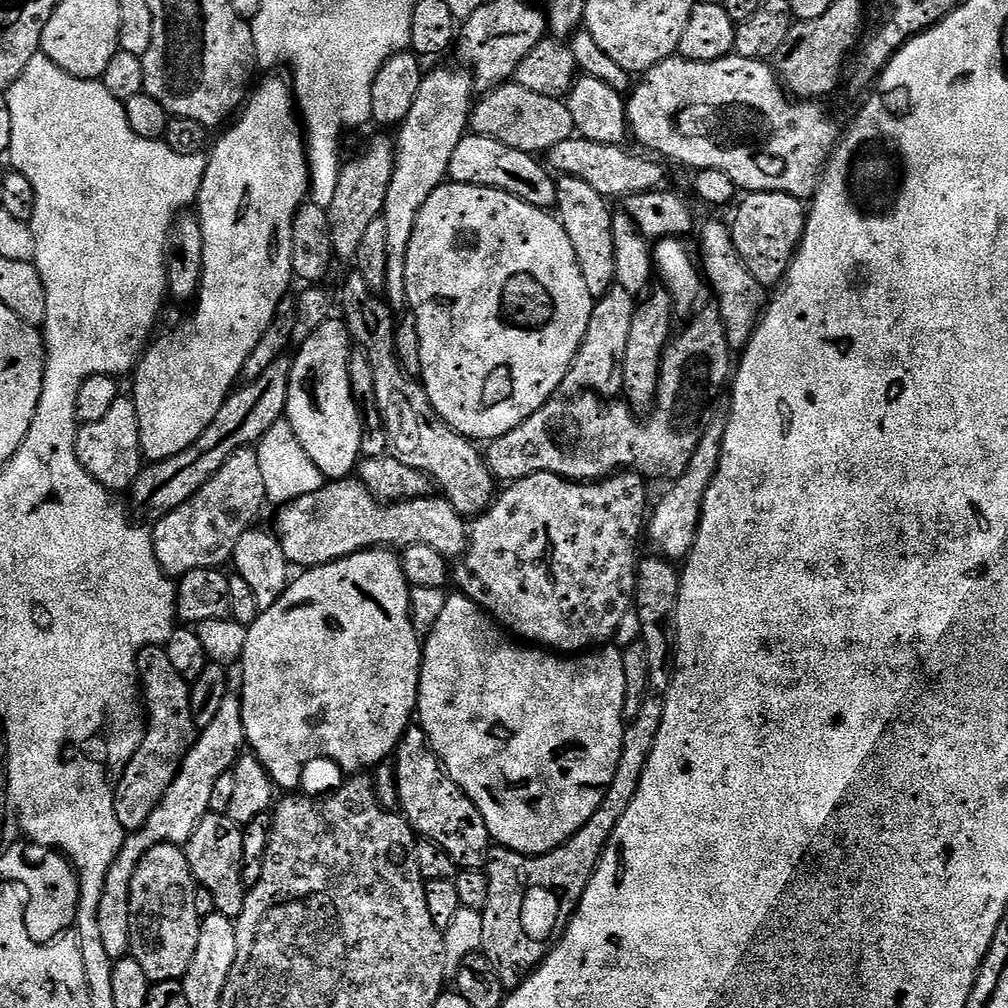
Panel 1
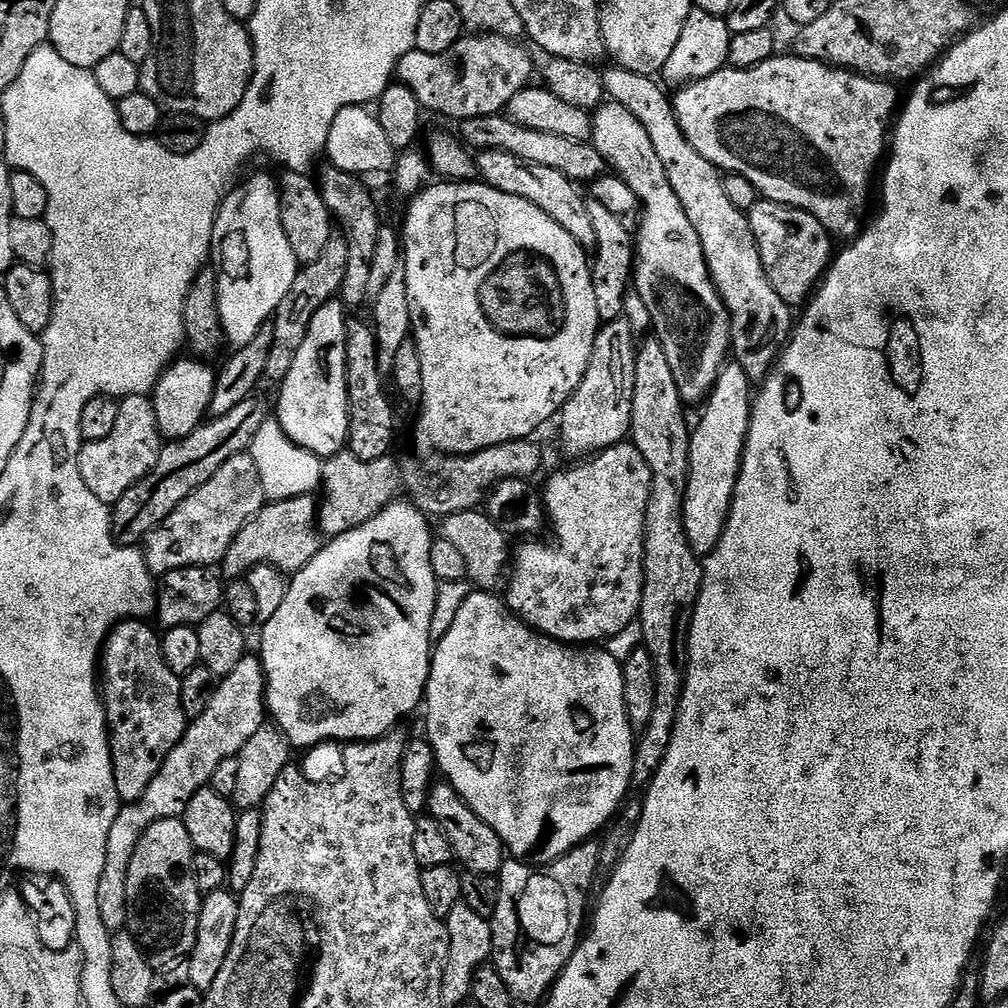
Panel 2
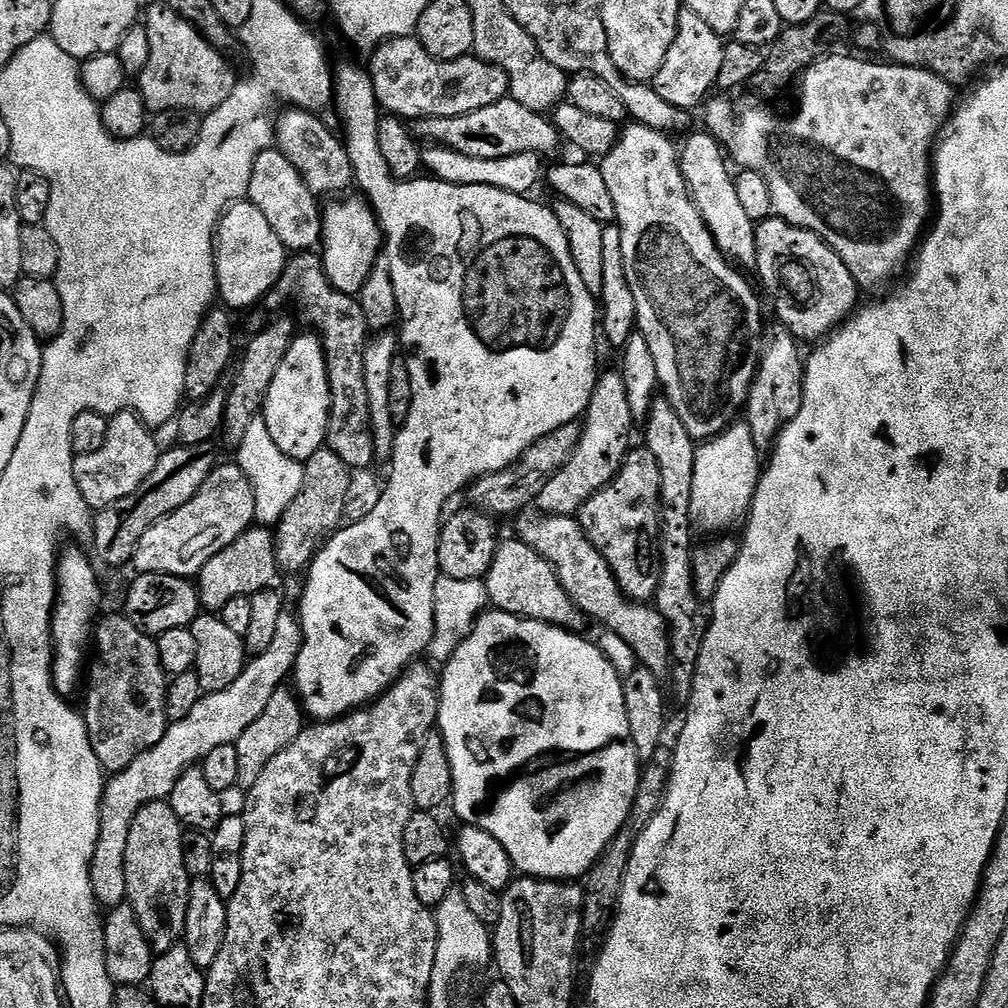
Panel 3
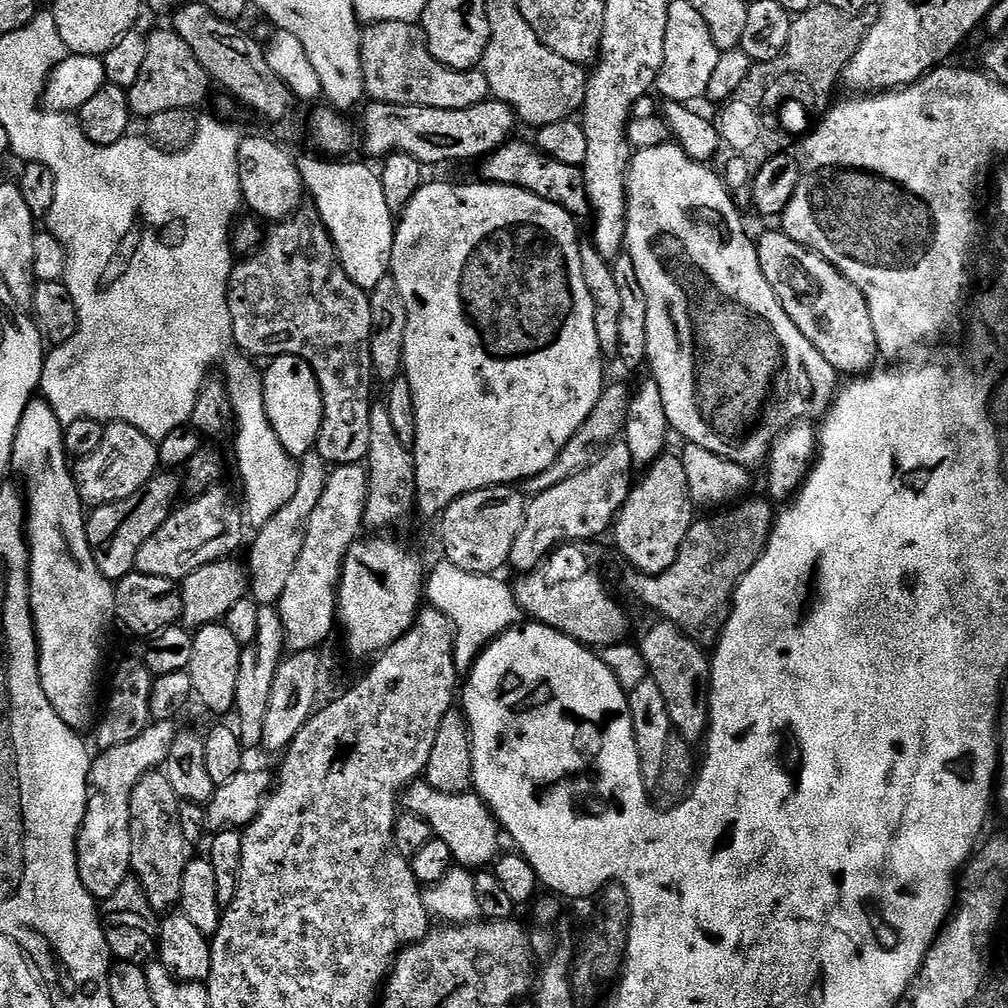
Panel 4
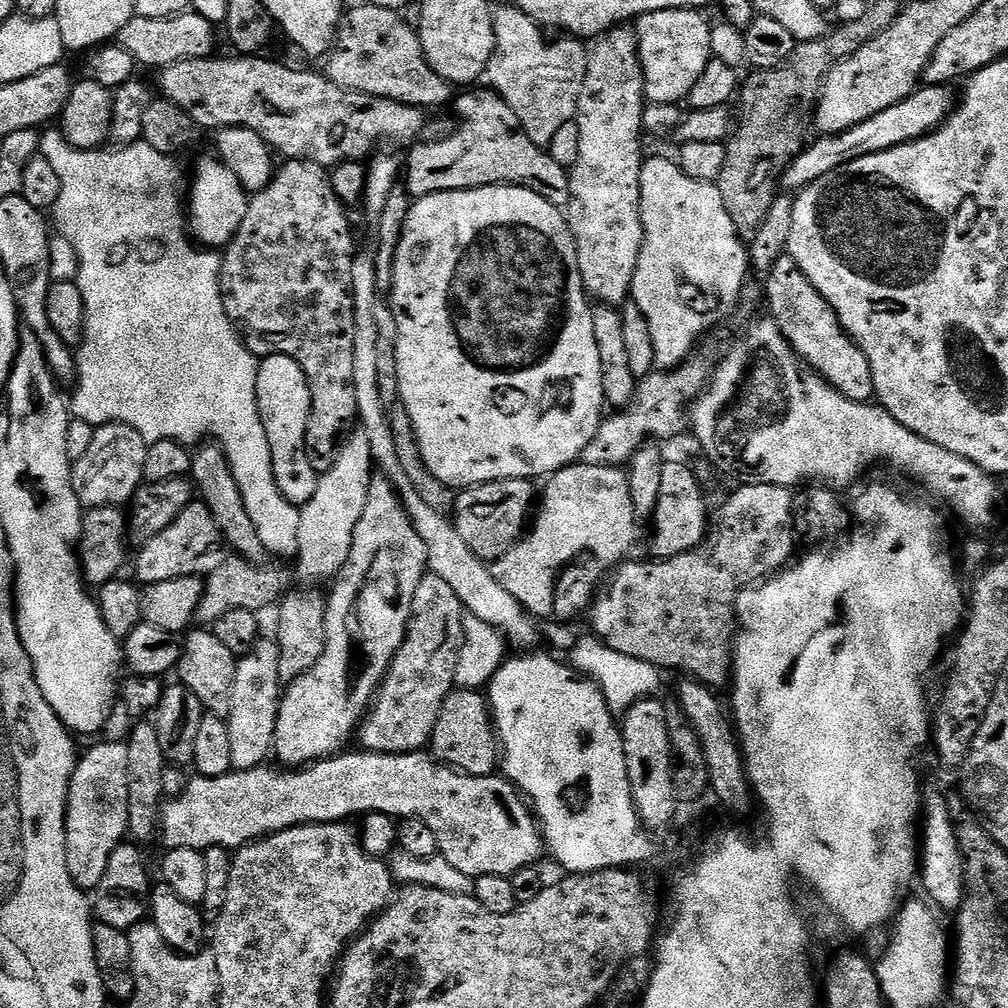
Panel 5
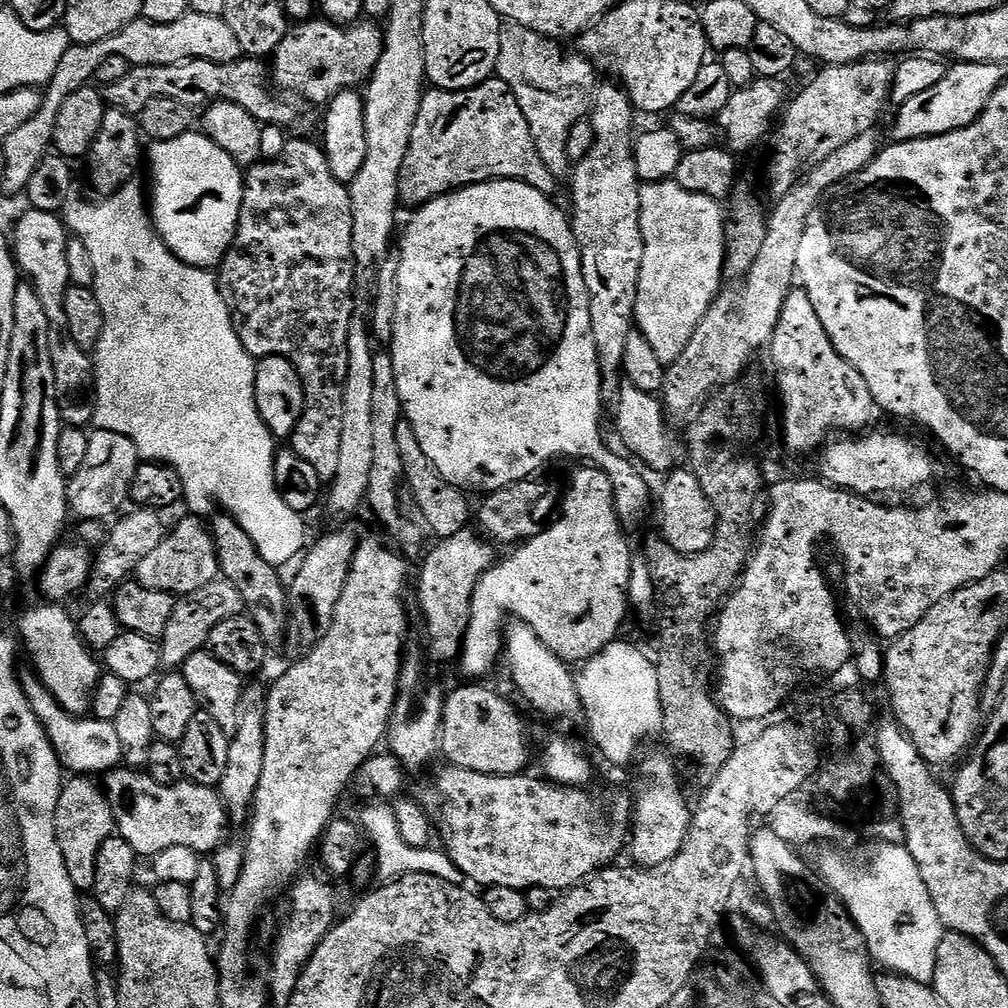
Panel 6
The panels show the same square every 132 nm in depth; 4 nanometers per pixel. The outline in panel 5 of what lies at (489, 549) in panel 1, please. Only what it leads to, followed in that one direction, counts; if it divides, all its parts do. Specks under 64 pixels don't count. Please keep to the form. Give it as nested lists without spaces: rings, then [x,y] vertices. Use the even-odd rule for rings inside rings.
[[[665,463],[656,514],[650,521],[653,557],[656,560],[669,560],[697,548],[704,541],[709,523],[710,508],[704,505],[704,492],[695,474],[684,464]]]

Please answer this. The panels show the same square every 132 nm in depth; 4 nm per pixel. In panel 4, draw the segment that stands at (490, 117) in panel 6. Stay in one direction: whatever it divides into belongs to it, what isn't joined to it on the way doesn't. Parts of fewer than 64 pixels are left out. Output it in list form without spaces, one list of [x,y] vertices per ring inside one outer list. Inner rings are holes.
[[[513,138],[503,144],[496,152],[483,157],[479,165],[480,172],[485,181],[490,184],[513,184],[516,188],[526,190],[546,202],[554,202],[554,206],[562,206],[572,216],[583,218],[589,215],[588,195],[584,173],[574,165],[557,164],[530,143],[523,144],[519,138]]]

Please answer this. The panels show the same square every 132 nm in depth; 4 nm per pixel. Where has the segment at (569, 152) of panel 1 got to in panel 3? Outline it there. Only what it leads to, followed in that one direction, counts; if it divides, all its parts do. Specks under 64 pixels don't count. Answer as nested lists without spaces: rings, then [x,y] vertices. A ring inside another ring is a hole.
[[[511,98],[494,102],[494,106],[482,106],[482,110],[474,110],[474,114],[458,114],[454,118],[423,116],[415,121],[414,131],[421,141],[480,159],[509,158],[510,155],[531,152],[548,158],[562,144],[560,132],[547,115],[530,110]]]

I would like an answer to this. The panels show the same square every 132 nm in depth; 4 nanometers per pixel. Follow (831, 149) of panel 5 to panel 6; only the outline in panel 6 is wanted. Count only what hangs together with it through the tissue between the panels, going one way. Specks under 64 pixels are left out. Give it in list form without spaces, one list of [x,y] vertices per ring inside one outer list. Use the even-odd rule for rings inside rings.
[[[953,63],[938,86],[930,86],[930,90],[922,94],[914,94],[914,98],[895,109],[896,121],[892,124],[891,139],[896,142],[924,140],[927,136],[945,136],[970,126],[984,113],[992,95],[1005,84],[1004,72],[1003,64]]]

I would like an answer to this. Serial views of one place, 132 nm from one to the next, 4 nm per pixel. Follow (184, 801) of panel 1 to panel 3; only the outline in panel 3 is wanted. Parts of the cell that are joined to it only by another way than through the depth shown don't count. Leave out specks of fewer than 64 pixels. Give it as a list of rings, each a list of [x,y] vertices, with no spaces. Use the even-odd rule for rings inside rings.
[[[285,610],[278,618],[278,631],[274,634],[274,642],[265,652],[255,653],[245,663],[234,686],[207,693],[186,718],[169,723],[162,742],[146,750],[146,754],[138,754],[138,758],[134,758],[134,762],[130,762],[126,770],[115,773],[105,783],[100,807],[98,846],[94,848],[94,858],[90,866],[90,882],[94,886],[97,904],[111,910],[128,899],[126,842],[130,838],[130,826],[138,810],[155,800],[168,800],[178,778],[182,778],[189,766],[203,762],[210,750],[235,744],[246,726],[252,725],[258,719],[258,714],[266,710],[270,698],[274,698],[276,691],[287,681],[284,679],[293,675],[301,643],[300,621],[293,613],[291,616],[291,611]]]

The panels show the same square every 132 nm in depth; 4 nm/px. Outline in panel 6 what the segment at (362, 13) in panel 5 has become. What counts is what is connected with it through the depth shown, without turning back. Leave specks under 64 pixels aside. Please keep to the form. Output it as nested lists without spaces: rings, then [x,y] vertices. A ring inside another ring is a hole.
[[[309,18],[289,27],[286,38],[282,38],[282,42],[270,57],[270,76],[277,89],[288,94],[299,94],[305,101],[313,100],[314,103],[324,106],[344,89],[359,89],[372,77],[374,66],[378,66],[378,58],[382,58],[383,49],[384,30],[379,23],[357,22],[343,28],[330,20]]]

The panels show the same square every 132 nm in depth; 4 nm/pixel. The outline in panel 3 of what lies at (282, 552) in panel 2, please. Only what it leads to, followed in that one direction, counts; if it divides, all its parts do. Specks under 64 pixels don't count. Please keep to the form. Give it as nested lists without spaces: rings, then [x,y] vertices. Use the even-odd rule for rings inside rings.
[[[253,526],[243,532],[238,539],[230,542],[226,550],[218,550],[206,566],[198,574],[201,605],[209,613],[219,613],[226,602],[239,596],[253,596],[259,592],[266,592],[277,587],[276,583],[282,577],[282,569],[276,560],[276,537],[267,527]]]

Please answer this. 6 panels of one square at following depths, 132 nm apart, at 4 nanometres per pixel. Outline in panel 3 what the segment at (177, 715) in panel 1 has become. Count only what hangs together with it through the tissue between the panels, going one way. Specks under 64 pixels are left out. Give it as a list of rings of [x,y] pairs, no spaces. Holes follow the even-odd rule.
[[[126,615],[99,617],[94,628],[94,651],[86,672],[88,697],[82,715],[90,734],[90,746],[94,746],[94,754],[105,773],[126,770],[138,754],[146,754],[146,750],[162,742],[170,723],[166,710],[169,679],[153,637],[138,630]]]

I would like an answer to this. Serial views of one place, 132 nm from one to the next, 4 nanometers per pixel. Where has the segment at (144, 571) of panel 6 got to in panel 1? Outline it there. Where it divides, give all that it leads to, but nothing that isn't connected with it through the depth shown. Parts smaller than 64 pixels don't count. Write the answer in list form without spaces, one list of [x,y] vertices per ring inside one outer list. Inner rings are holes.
[[[255,447],[240,448],[185,504],[178,506],[169,514],[161,516],[155,521],[156,528],[151,529],[152,541],[158,562],[164,571],[173,578],[179,578],[190,570],[203,568],[220,568],[231,561],[234,546],[238,546],[238,538],[257,523],[256,515],[263,510],[268,500],[266,482],[262,482],[262,466],[258,466],[258,454]]]

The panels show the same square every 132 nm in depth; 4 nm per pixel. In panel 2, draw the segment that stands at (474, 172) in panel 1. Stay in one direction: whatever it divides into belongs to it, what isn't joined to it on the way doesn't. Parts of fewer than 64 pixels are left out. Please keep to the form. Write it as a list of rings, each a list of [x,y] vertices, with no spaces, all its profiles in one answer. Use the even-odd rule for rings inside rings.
[[[486,150],[475,157],[479,179],[491,188],[502,190],[506,194],[514,194],[526,198],[538,210],[550,214],[574,242],[578,242],[585,250],[595,249],[596,235],[594,222],[590,222],[588,200],[580,193],[581,185],[575,180],[566,178],[566,174],[558,174],[558,170],[550,170],[550,166],[538,166],[538,162],[526,162],[526,158],[514,158],[514,154],[506,154],[502,150]]]

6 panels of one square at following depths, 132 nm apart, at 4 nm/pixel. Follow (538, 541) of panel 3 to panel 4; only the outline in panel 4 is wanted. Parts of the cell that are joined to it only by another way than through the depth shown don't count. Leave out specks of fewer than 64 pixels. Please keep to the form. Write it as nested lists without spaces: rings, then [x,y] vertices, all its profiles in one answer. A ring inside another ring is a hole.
[[[660,618],[655,622],[657,624],[650,625],[641,634],[640,640],[638,639],[640,653],[648,667],[649,677],[658,682],[658,690],[662,690],[662,698],[666,702],[666,714],[670,714],[675,735],[682,737],[687,744],[699,745],[708,734],[708,679],[712,676],[709,657],[701,645],[691,640],[670,621]]]

